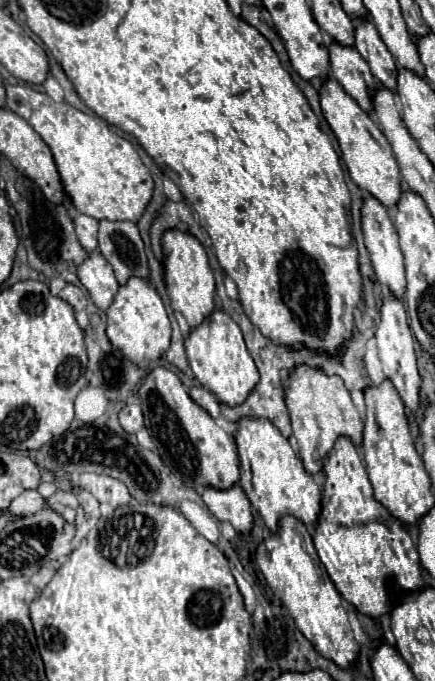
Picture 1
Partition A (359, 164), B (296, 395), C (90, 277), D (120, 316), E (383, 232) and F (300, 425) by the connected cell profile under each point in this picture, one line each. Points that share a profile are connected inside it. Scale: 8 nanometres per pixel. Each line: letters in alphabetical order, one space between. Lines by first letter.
A
B F
C
D
E

